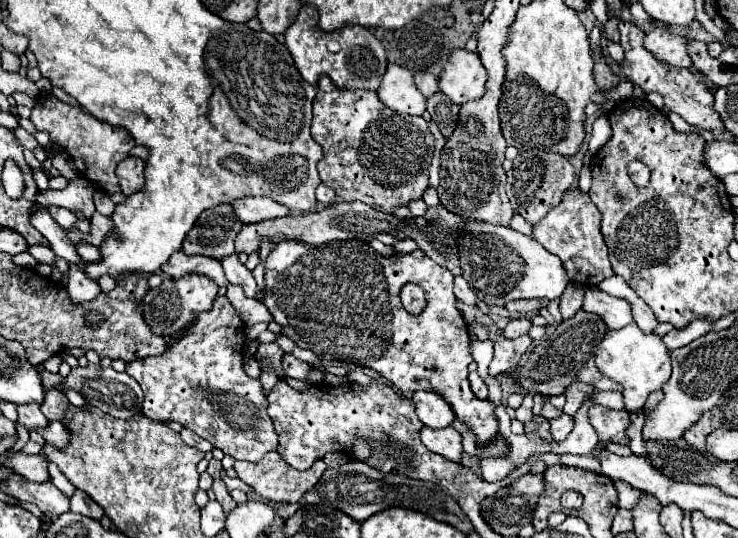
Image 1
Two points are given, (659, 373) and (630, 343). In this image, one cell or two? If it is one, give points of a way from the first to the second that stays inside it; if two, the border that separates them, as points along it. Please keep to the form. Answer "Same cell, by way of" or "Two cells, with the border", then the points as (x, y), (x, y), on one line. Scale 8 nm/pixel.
Same cell, by way of (657, 375)

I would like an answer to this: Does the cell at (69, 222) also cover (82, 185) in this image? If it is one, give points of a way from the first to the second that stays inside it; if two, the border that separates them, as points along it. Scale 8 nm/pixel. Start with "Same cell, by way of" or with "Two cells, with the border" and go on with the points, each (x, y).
Two cells, with the border (48, 209), (50, 207), (63, 207), (75, 213)

